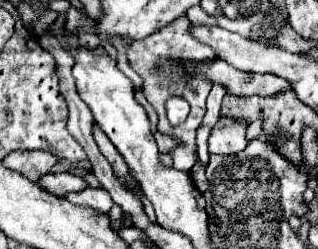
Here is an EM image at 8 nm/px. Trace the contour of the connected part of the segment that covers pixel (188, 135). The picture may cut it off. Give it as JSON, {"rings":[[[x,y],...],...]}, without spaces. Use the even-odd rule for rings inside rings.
{"rings":[[[180,17],[174,23],[162,27],[154,35],[150,35],[148,39],[134,41],[130,45],[126,57],[128,57],[128,63],[134,67],[134,71],[144,79],[142,91],[144,91],[146,99],[150,101],[150,105],[158,113],[158,131],[182,141],[182,145],[172,151],[174,169],[182,169],[188,173],[192,169],[192,165],[196,163],[196,141],[194,141],[194,137],[196,137],[196,129],[202,123],[202,117],[206,113],[206,97],[208,97],[208,91],[212,87],[212,81],[206,79],[206,75],[200,69],[192,69],[190,65],[214,61],[216,59],[214,49],[210,49],[204,43],[200,43],[198,39],[194,39],[190,35],[188,19]],[[170,95],[182,95],[190,103],[190,117],[182,125],[170,125],[166,119],[164,103]]]}

